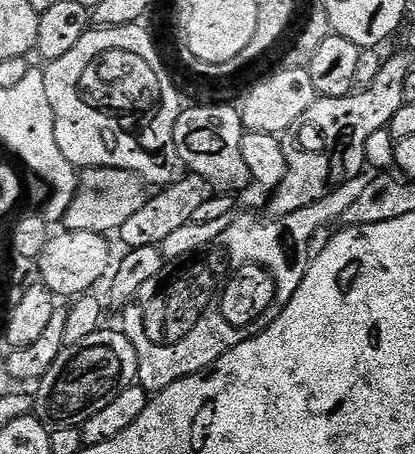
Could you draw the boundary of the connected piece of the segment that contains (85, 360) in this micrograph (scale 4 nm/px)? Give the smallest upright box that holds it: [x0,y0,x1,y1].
[43,327,138,427]

